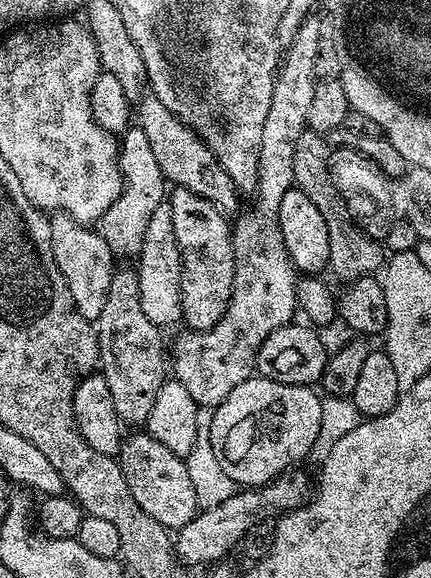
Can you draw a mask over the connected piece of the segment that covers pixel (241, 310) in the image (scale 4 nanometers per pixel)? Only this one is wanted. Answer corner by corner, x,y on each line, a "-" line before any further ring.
309,18
301,24
297,30
292,44
287,45
286,53
283,55
282,63
276,73
274,82
274,94
270,94
270,111
266,114
266,122
262,124
262,150
258,156
258,182
254,189
257,204
253,212
248,212
245,216
237,215
232,229
232,245
236,255
236,269
234,270
234,286
230,294
230,302
226,306
226,314
213,328
205,332
194,332
184,330
184,333
176,340
176,345
170,348
170,368
174,371
174,378
190,390
190,398
201,409
215,409
216,405
221,404
242,382
251,380
256,372
256,356
260,348
282,326
293,323
297,315
296,306
296,282
298,273
292,267
286,246
282,242
280,233
280,223
276,221
278,206
282,202
282,197
286,195
286,190
294,186
294,148
298,138
306,131
307,111
310,102
313,101
314,90
318,83
316,75
316,55
318,46
322,39
322,24
315,18

